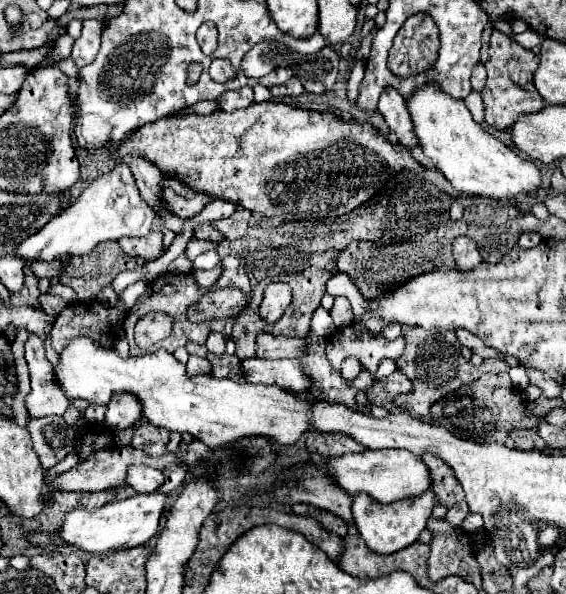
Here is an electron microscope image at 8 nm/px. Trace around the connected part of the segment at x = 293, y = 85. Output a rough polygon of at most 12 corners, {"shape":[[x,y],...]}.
{"shape":[[293,76],[285,86],[271,86],[273,96],[299,96],[303,86]]}

